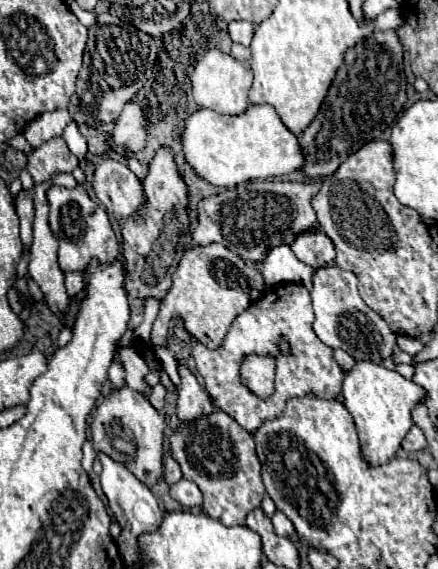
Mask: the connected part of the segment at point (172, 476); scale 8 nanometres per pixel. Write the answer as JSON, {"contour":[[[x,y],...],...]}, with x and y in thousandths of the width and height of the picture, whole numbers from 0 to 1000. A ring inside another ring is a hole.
{"contour":[[[374,807],[374,838],[379,838],[379,849],[402,849],[416,842],[416,828],[411,828],[411,817],[402,814],[402,807]]]}

